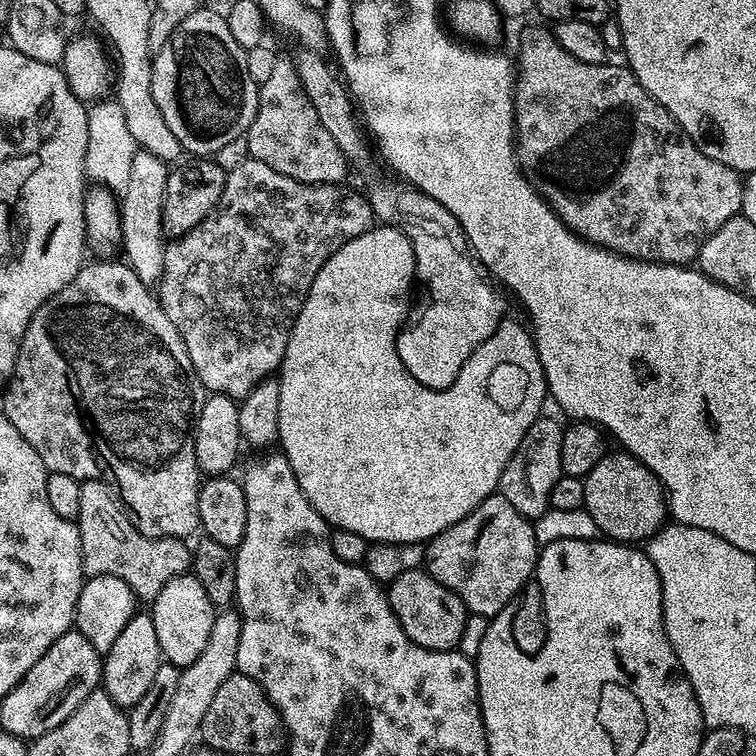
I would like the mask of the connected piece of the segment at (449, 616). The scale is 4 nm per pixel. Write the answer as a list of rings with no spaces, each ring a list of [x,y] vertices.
[[[415,568],[406,570],[406,574],[398,574],[392,583],[387,585],[388,601],[406,634],[418,646],[426,650],[450,652],[461,647],[460,639],[468,628],[470,613],[464,604],[442,582],[433,578],[427,570]]]

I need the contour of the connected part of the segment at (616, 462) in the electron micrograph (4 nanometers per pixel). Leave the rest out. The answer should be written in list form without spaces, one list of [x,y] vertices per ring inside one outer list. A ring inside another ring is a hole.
[[[623,450],[615,451],[604,455],[602,462],[598,462],[598,466],[594,466],[594,470],[583,477],[586,490],[583,509],[590,514],[590,518],[594,518],[597,533],[603,534],[607,539],[617,542],[647,542],[666,523],[664,487],[660,484],[660,479],[638,458]]]

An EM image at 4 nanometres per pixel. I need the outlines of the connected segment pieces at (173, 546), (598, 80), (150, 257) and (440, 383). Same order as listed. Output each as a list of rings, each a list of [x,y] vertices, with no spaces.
[[[85,480],[80,489],[82,510],[78,523],[85,577],[110,574],[114,578],[122,578],[122,582],[126,582],[126,586],[130,586],[136,595],[137,601],[151,602],[162,586],[170,582],[170,578],[185,575],[189,571],[192,548],[184,540],[169,536],[151,540],[144,536],[130,523],[112,489],[100,480]]]
[[[544,28],[526,29],[520,36],[520,49],[514,52],[516,161],[521,172],[574,235],[635,260],[691,265],[706,238],[722,222],[741,215],[741,173],[702,154],[676,125],[676,119],[642,87],[631,68],[623,63],[578,62]]]
[[[137,150],[134,154],[134,166],[130,166],[130,182],[126,182],[120,200],[120,221],[122,222],[123,259],[149,286],[161,283],[164,275],[164,250],[166,233],[162,226],[162,206],[166,198],[166,182],[169,165],[154,154]]]
[[[407,213],[398,227],[412,243],[418,292],[420,288],[420,297],[415,297],[405,325],[396,335],[398,358],[422,386],[442,390],[456,381],[458,370],[462,370],[474,349],[498,330],[506,316],[505,293],[489,279],[466,247],[457,220]]]

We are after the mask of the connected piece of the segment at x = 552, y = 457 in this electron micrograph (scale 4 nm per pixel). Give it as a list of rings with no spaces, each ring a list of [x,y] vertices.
[[[541,414],[534,426],[526,430],[526,438],[522,438],[518,450],[514,450],[514,458],[510,458],[510,462],[506,462],[506,470],[502,470],[498,489],[499,495],[504,496],[506,502],[518,510],[518,514],[529,518],[541,516],[548,511],[550,490],[562,475],[562,434],[565,425],[548,415]]]

